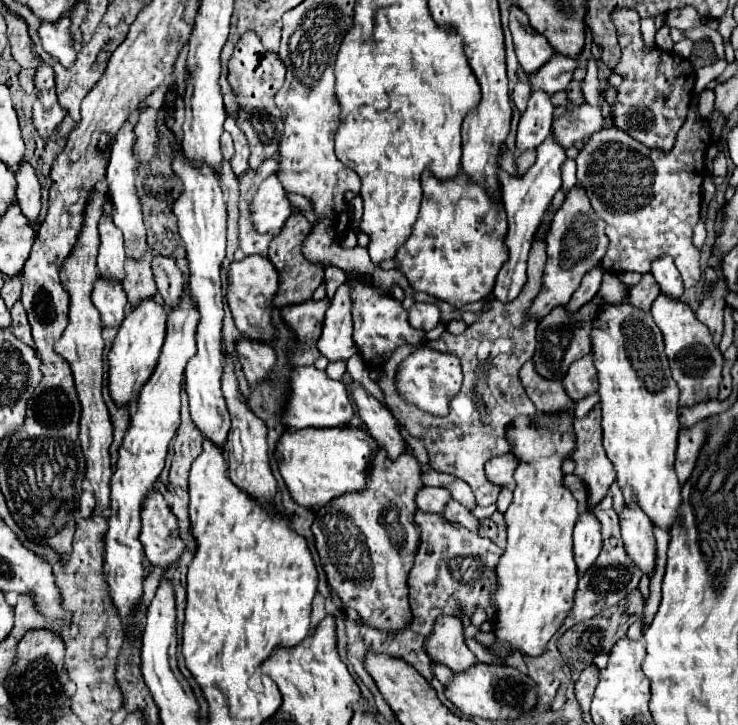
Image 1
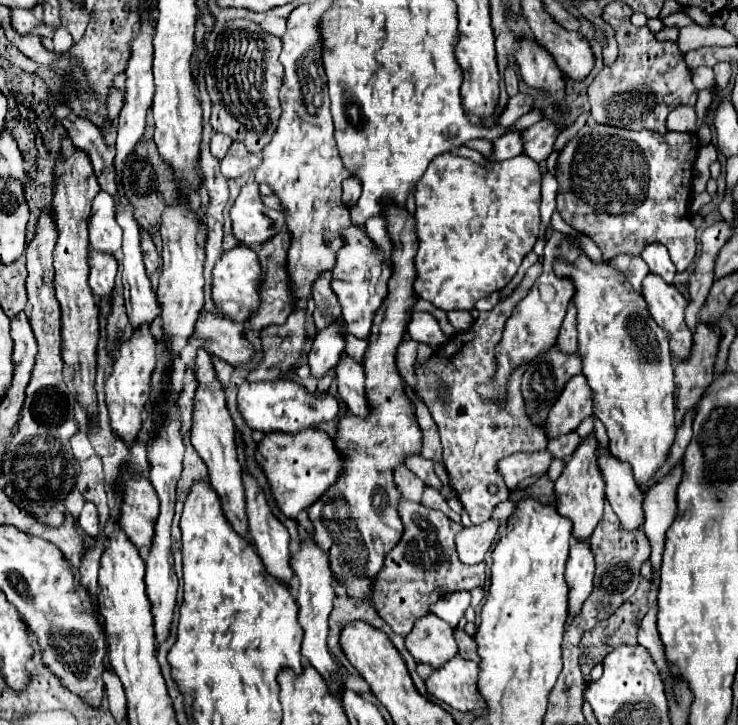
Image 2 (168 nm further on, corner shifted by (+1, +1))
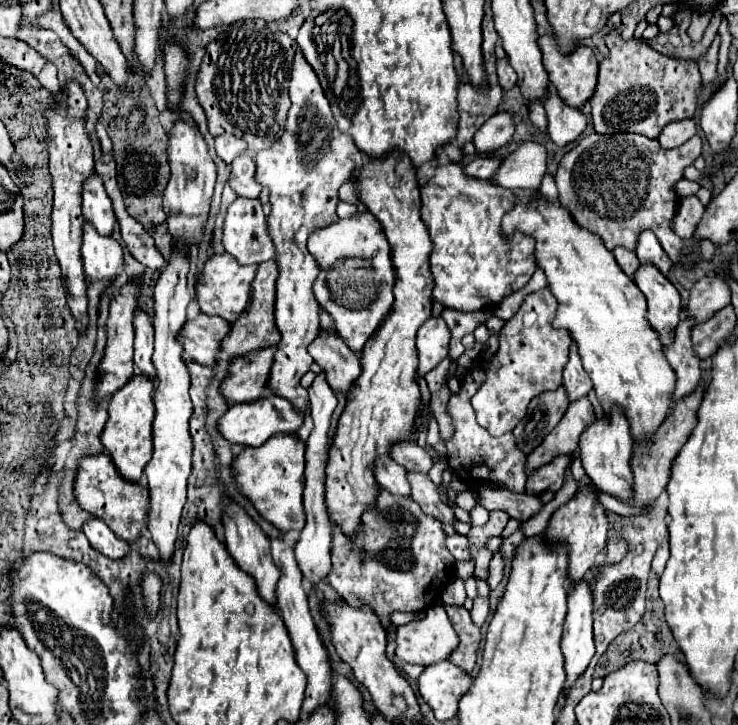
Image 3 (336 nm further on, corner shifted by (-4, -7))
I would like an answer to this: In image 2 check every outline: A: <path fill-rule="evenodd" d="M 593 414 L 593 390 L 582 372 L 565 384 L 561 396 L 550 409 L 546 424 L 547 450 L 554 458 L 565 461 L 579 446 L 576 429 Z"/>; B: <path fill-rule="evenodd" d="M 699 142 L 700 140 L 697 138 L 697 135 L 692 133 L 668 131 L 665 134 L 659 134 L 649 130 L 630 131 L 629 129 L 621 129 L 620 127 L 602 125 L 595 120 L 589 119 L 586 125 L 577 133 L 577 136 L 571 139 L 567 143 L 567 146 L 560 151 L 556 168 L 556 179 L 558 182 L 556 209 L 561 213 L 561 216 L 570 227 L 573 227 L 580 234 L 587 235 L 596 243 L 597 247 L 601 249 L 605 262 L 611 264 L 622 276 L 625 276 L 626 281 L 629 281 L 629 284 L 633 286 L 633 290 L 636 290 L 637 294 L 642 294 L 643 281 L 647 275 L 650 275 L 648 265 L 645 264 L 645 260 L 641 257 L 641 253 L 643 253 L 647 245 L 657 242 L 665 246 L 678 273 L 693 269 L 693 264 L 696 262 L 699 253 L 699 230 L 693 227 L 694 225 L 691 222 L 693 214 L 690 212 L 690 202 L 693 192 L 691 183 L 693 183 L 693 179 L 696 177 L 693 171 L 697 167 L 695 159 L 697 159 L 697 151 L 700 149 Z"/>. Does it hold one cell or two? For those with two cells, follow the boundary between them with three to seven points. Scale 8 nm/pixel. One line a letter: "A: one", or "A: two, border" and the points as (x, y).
A: two, border (575, 431), (572, 430), (561, 435), (547, 436)
B: two, border (640, 256), (621, 254), (614, 256), (608, 262)

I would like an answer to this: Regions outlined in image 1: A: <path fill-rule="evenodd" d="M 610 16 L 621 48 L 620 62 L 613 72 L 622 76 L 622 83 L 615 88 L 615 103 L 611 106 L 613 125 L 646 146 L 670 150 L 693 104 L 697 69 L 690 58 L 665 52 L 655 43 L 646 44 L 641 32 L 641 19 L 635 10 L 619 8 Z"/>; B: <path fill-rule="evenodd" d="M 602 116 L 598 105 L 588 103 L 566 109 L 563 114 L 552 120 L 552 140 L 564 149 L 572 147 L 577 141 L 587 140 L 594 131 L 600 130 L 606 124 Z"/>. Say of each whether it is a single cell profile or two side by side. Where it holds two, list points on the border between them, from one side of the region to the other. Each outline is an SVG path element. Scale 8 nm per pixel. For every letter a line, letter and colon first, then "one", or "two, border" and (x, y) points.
A: one
B: one

